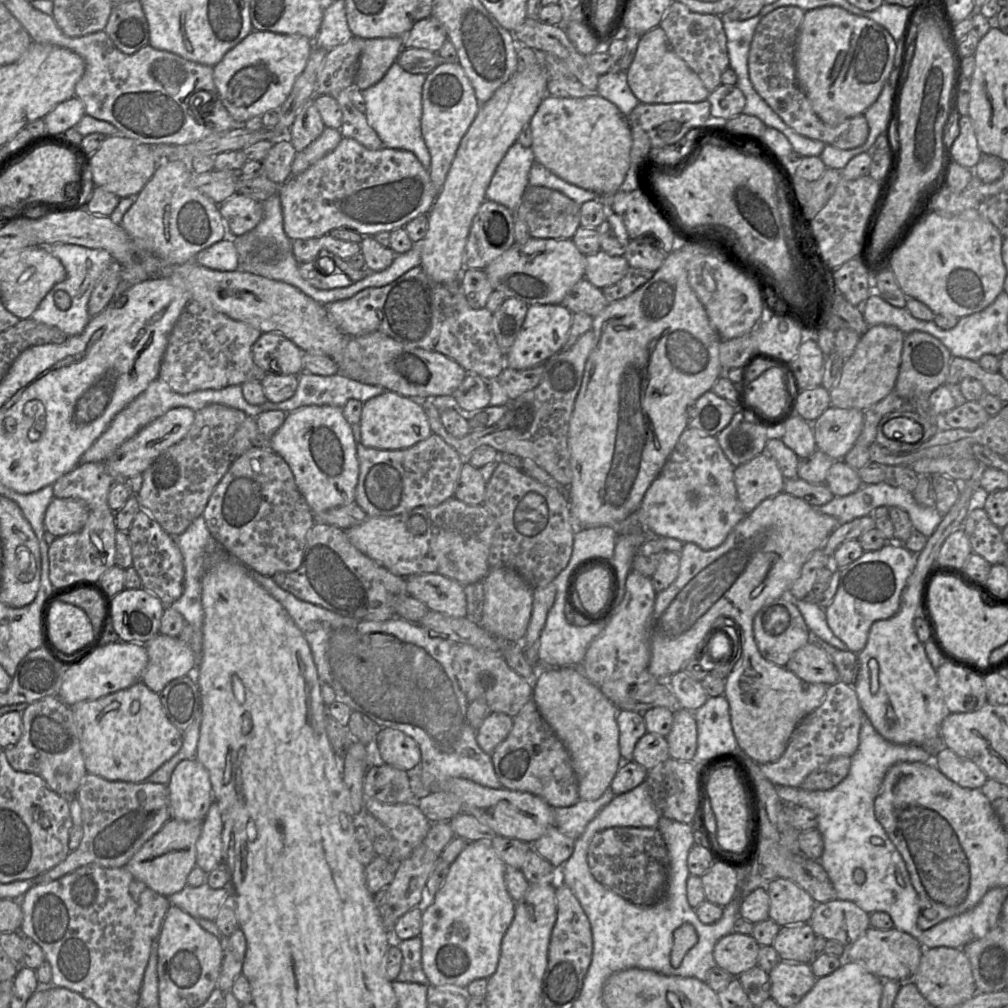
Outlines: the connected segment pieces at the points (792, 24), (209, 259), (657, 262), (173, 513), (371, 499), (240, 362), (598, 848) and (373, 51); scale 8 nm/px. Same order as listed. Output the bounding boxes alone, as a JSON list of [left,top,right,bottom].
[[748,5,869,149],[194,236,239,271],[624,233,666,271],[136,404,246,537],[355,433,464,517],[158,301,265,394],[588,827,668,905],[355,37,404,91]]

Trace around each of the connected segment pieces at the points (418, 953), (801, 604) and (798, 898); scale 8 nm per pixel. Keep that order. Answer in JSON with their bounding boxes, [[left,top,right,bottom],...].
[[395,936,431,985],[794,599,848,651],[764,878,816,927]]

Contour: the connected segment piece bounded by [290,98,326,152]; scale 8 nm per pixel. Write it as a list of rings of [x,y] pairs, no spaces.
[[[311,98],[295,117],[290,128],[290,142],[296,152],[300,152],[315,141],[325,128],[314,100]]]

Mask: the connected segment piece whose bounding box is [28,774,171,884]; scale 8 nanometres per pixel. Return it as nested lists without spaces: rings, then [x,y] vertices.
[[[86,774],[86,776],[82,779],[80,786],[76,792],[76,798],[78,799],[81,806],[82,827],[83,827],[83,837],[81,839],[79,846],[75,850],[70,851],[67,857],[62,862],[57,864],[55,867],[40,874],[34,879],[28,879],[28,880],[34,880],[36,884],[45,884],[53,880],[56,880],[58,878],[61,878],[65,876],[66,874],[69,874],[73,872],[74,870],[82,866],[89,865],[89,864],[96,864],[101,867],[107,867],[107,868],[125,867],[128,861],[133,857],[135,853],[138,852],[138,850],[145,844],[145,842],[147,842],[155,833],[157,833],[162,828],[162,826],[167,821],[171,819],[170,804],[169,804],[169,790],[168,790],[167,785],[165,784],[152,783],[148,781],[140,782],[140,783],[132,783],[132,782],[124,782],[124,781],[110,781],[94,774]]]

